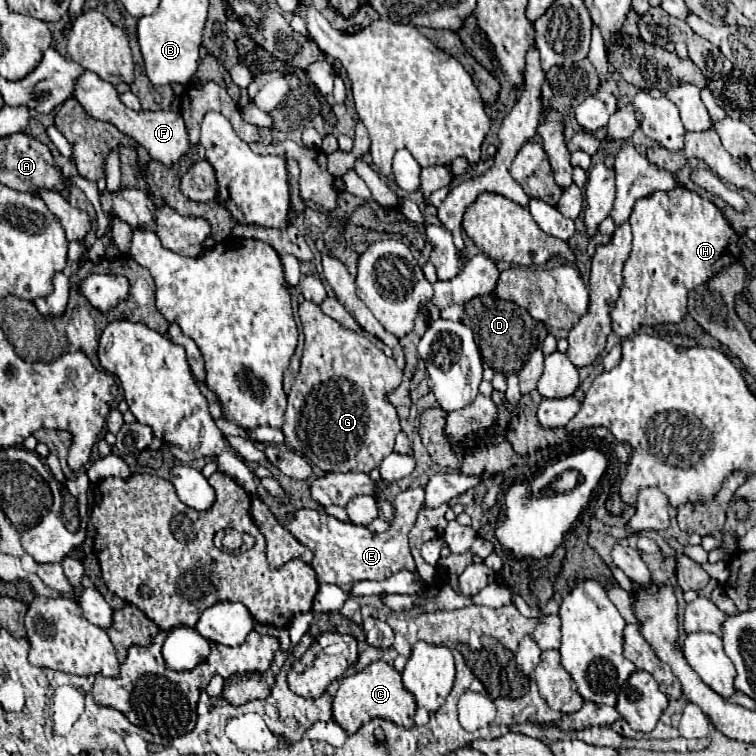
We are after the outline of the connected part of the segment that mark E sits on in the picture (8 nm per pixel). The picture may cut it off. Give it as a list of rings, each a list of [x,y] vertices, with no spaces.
[[[425,486],[399,492],[393,498],[395,520],[391,522],[391,528],[381,534],[369,532],[365,526],[341,522],[325,512],[321,516],[321,512],[307,510],[307,508],[301,508],[289,514],[285,528],[309,548],[315,548],[319,544],[319,550],[311,550],[313,552],[311,566],[317,572],[319,582],[345,588],[359,580],[383,580],[399,570],[415,570],[415,560],[409,550],[407,534],[415,524],[415,518],[417,518],[419,508],[423,506],[423,500],[425,500]]]

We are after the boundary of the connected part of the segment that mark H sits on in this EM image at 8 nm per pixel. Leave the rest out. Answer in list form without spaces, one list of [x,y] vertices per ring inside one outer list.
[[[681,184],[671,192],[655,192],[651,198],[641,198],[633,208],[629,224],[633,228],[633,250],[623,268],[625,284],[621,298],[611,312],[611,328],[619,338],[631,336],[643,324],[655,326],[679,322],[687,312],[687,292],[739,258],[739,236],[727,224],[717,206],[699,194],[689,192]]]

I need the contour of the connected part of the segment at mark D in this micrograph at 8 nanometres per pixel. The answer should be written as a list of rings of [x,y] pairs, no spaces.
[[[495,294],[493,296],[479,296],[473,298],[469,302],[463,304],[465,306],[465,316],[463,316],[463,324],[469,326],[475,332],[475,340],[477,346],[481,350],[483,362],[487,366],[491,366],[495,372],[503,372],[503,374],[515,374],[523,368],[525,356],[529,358],[531,348],[535,346],[533,342],[533,334],[525,328],[525,320],[521,316],[521,310],[505,300],[499,300]]]

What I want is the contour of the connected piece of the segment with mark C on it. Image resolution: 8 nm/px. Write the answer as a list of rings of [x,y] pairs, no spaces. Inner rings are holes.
[[[383,660],[371,662],[361,672],[345,676],[333,696],[333,718],[347,734],[357,732],[357,728],[371,718],[387,718],[399,726],[409,728],[413,726],[415,708],[415,696],[403,686],[401,674]]]

